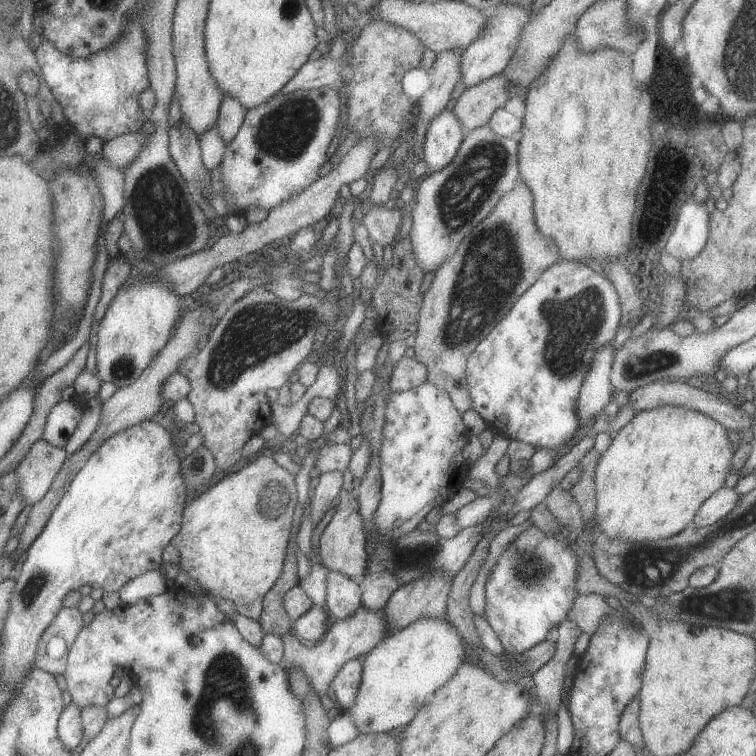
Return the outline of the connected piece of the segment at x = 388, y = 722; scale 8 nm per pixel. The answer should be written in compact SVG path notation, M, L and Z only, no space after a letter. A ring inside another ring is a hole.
M448 616L416 619L416 622L384 637L366 655L356 704L348 710L359 732L363 735L387 733L394 728L406 726L428 702L430 696L434 696L438 688L444 686L456 674L458 667L465 662L466 648L462 644L462 640L463 636L453 622L449 621Z

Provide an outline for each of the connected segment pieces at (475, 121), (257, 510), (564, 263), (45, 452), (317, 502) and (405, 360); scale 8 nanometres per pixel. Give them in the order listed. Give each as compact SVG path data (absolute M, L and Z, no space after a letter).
M496 75L488 80L463 87L457 92L453 109L460 119L464 134L488 124L496 109L502 109L511 99L509 80L506 75Z
M261 452L257 455L256 460L250 460L248 464L243 466L237 472L226 475L215 484L210 485L207 489L204 489L201 493L196 492L191 495L187 501L183 512L182 524L180 532L172 538L170 544L177 548L180 553L179 565L194 579L199 582L204 590L207 590L208 594L214 596L220 596L220 598L228 598L232 600L236 605L237 612L244 616L259 620L261 612L263 611L263 600L267 595L267 592L274 586L276 579L282 572L282 567L287 557L287 546L290 540L290 530L292 530L292 514L294 514L294 508L298 502L295 474L282 467L282 464L276 464L272 455L269 452Z
M559 260L545 270L536 282L518 297L518 300L512 305L512 308L507 312L504 320L501 320L494 328L478 343L471 355L468 356L466 363L466 376L469 391L472 399L472 409L485 420L488 428L491 428L496 433L502 436L518 439L525 443L530 443L533 447L540 449L556 448L560 446L566 439L569 441L576 436L576 431L579 428L579 418L577 417L577 400L581 386L583 385L585 376L591 369L593 356L600 350L608 341L614 340L616 330L621 324L621 302L615 289L615 286L602 273L594 271L588 264L582 261Z
M40 439L32 445L16 470L25 506L44 498L68 457L66 450L47 440Z
M328 471L318 475L311 488L311 519L314 526L328 511L328 506L339 496L342 488L342 471Z
M404 355L395 364L389 385L394 392L407 391L427 382L427 368L415 358Z

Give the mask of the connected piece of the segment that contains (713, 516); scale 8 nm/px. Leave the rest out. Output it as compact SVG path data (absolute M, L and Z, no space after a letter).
M722 487L709 496L696 512L693 523L697 527L707 527L716 522L726 521L726 516L732 512L740 495L733 489Z

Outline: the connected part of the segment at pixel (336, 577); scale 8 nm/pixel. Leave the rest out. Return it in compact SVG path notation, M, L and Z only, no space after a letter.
M328 570L326 609L337 619L351 616L363 605L359 581L343 572Z

